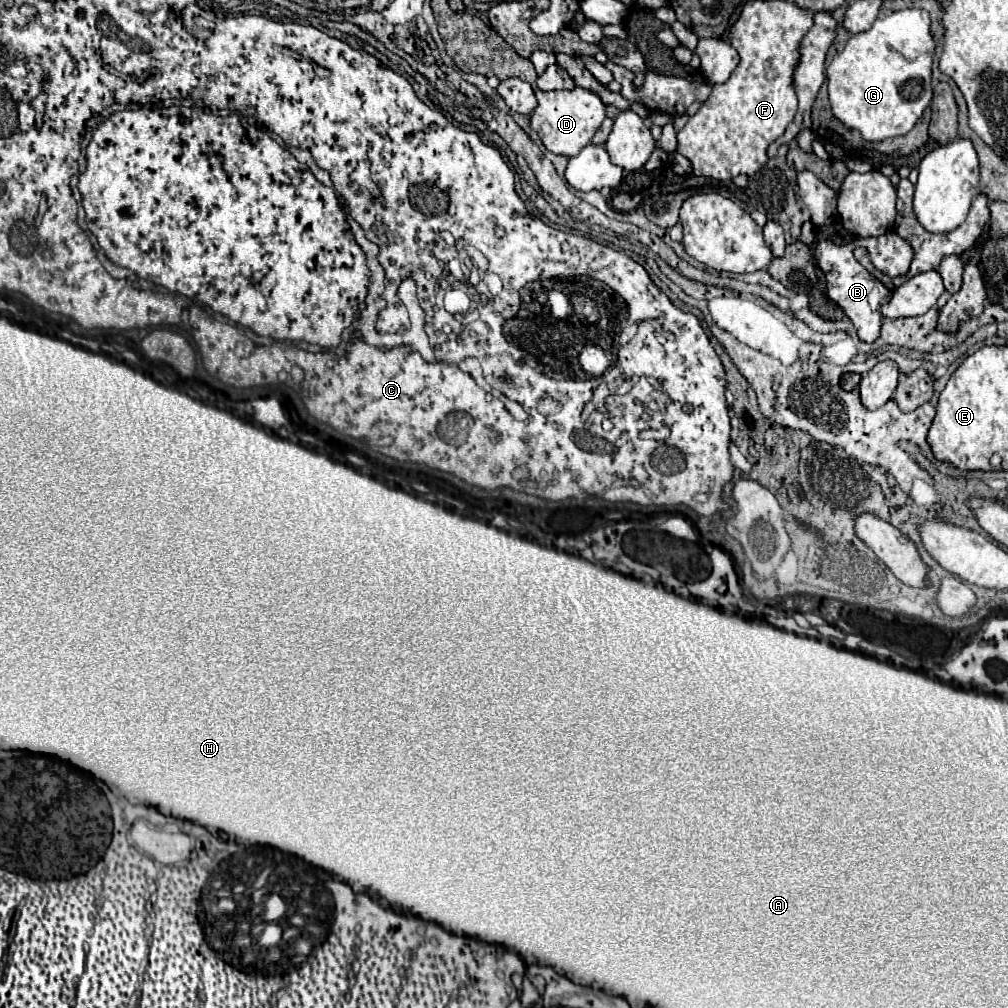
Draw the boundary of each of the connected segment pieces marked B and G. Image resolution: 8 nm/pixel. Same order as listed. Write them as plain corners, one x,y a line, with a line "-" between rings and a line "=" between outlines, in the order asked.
821,240
815,248
815,260
821,270
829,270
827,276
827,296
837,302
843,312
851,318
857,328
857,334
863,342
875,342
881,330
881,306
891,298
891,292
871,276
855,258
851,246
839,246
833,240
=
919,8
891,12
885,18
877,18
871,30
853,34
845,44
843,52
837,54
833,62
827,66
829,102
835,118
845,126
859,130
861,136
869,142
879,142
879,140
907,134
921,118
923,110
929,106
933,98
931,66
933,66
935,48
937,42
931,34
931,18
927,10
919,10

